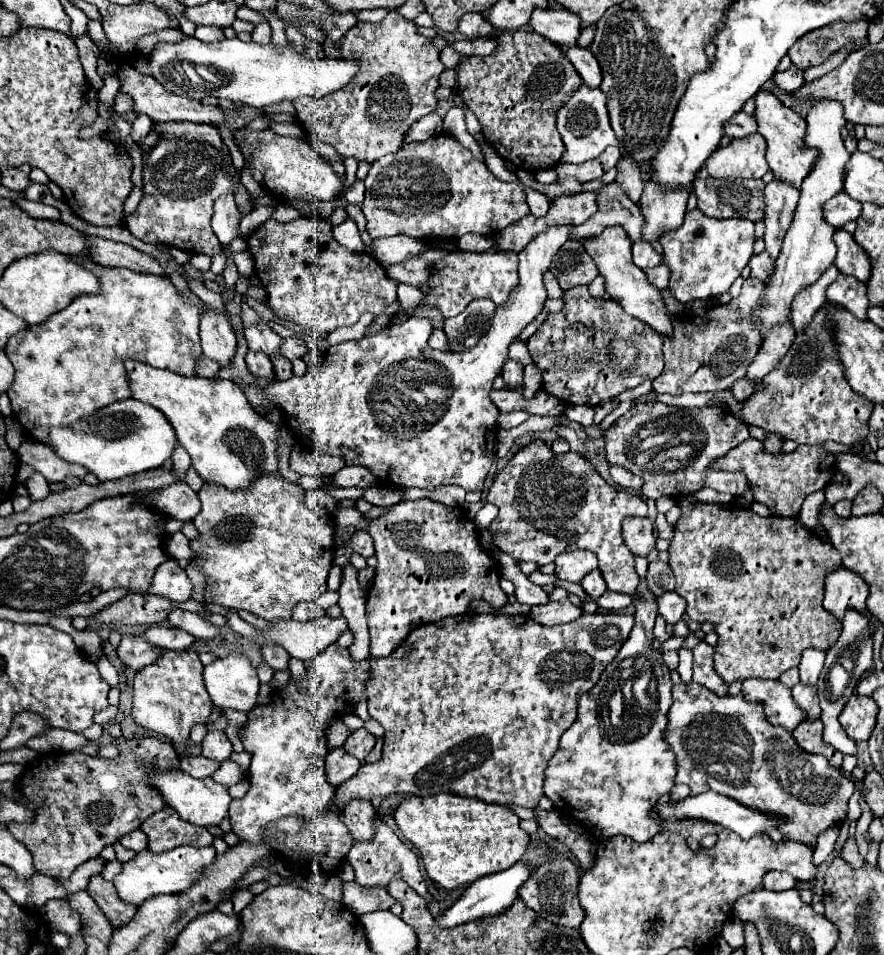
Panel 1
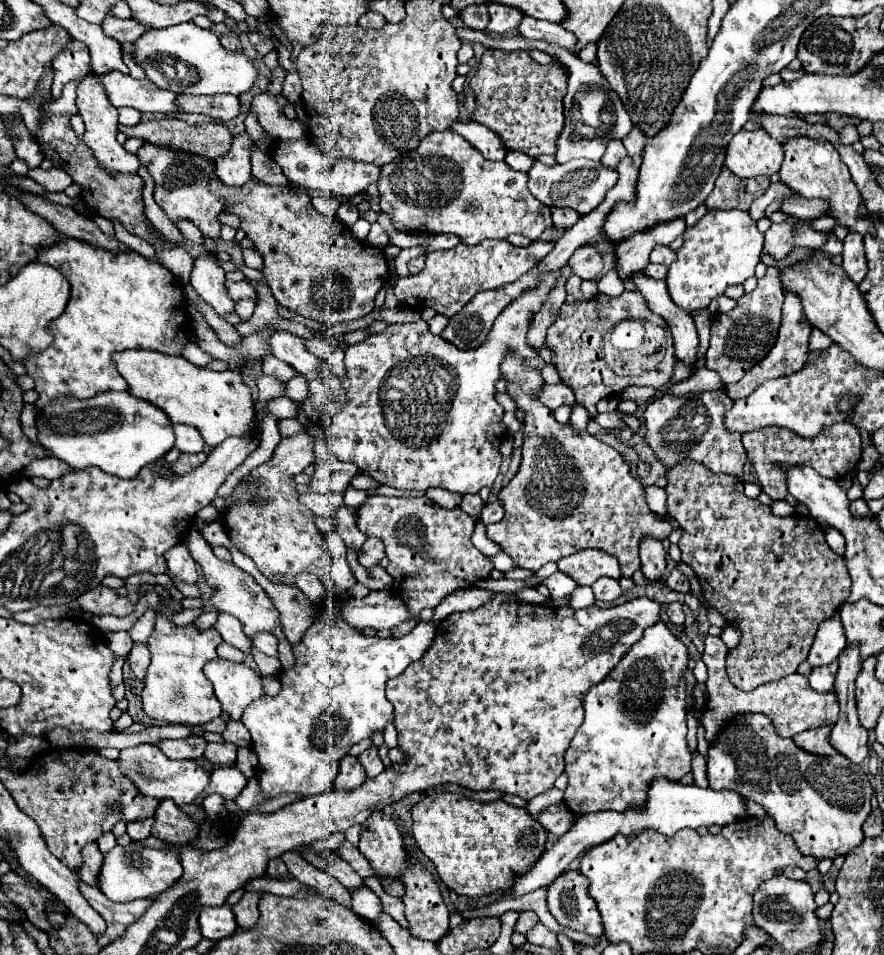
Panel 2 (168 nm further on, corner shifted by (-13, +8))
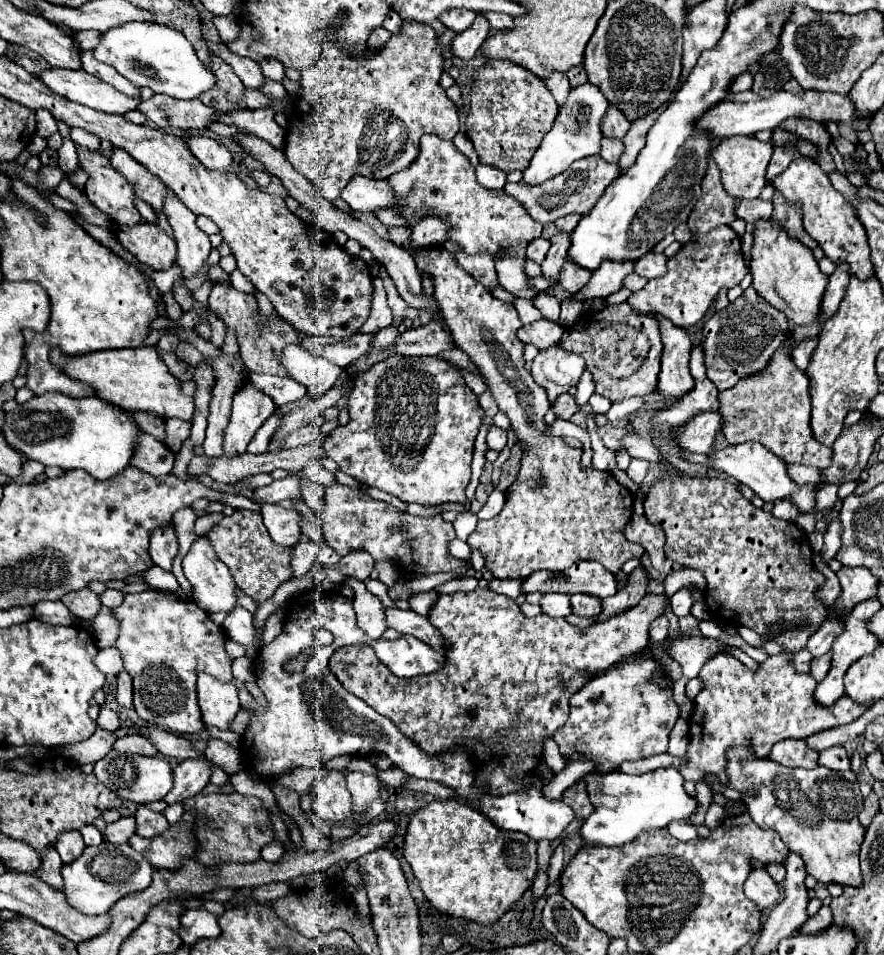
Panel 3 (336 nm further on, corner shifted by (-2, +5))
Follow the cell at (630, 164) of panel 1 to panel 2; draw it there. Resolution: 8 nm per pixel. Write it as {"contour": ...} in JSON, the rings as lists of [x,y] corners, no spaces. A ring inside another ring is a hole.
{"contour":[[[634,127],[630,131],[630,135],[626,135],[626,139],[622,139],[628,157],[642,157],[644,155],[644,147],[646,147],[646,137],[642,135],[642,131],[638,131],[638,127]]]}

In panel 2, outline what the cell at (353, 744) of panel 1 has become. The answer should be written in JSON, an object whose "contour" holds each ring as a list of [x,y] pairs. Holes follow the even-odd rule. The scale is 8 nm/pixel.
{"contour":[[[370,745],[370,747],[358,757],[358,761],[360,761],[362,767],[366,769],[366,775],[368,775],[368,777],[376,777],[378,773],[384,771],[384,763],[382,763],[382,759],[380,759],[380,755],[378,755],[378,747],[376,747],[376,745]]]}

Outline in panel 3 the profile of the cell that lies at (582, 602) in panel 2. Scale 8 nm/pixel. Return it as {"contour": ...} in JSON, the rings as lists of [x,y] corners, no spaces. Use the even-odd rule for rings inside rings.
{"contour":[[[545,594],[539,602],[541,606],[541,612],[545,612],[547,616],[553,616],[553,618],[565,618],[571,614],[571,604],[569,604],[569,596],[565,594]]]}

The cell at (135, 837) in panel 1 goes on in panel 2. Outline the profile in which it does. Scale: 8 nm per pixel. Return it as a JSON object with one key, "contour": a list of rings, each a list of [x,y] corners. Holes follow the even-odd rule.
{"contour":[[[142,819],[142,821],[134,821],[128,825],[128,835],[132,841],[144,841],[146,837],[150,837],[154,819]]]}

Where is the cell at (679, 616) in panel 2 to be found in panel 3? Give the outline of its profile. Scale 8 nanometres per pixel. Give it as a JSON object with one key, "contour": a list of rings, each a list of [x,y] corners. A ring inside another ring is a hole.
{"contour":[[[659,616],[649,626],[649,640],[651,642],[657,642],[657,644],[663,642],[667,638],[667,630],[669,630],[669,620],[665,616]]]}

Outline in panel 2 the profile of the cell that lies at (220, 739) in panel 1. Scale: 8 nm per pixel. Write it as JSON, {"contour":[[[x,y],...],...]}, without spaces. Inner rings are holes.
{"contour":[[[208,743],[206,747],[206,759],[214,765],[234,765],[238,747],[234,743]]]}

